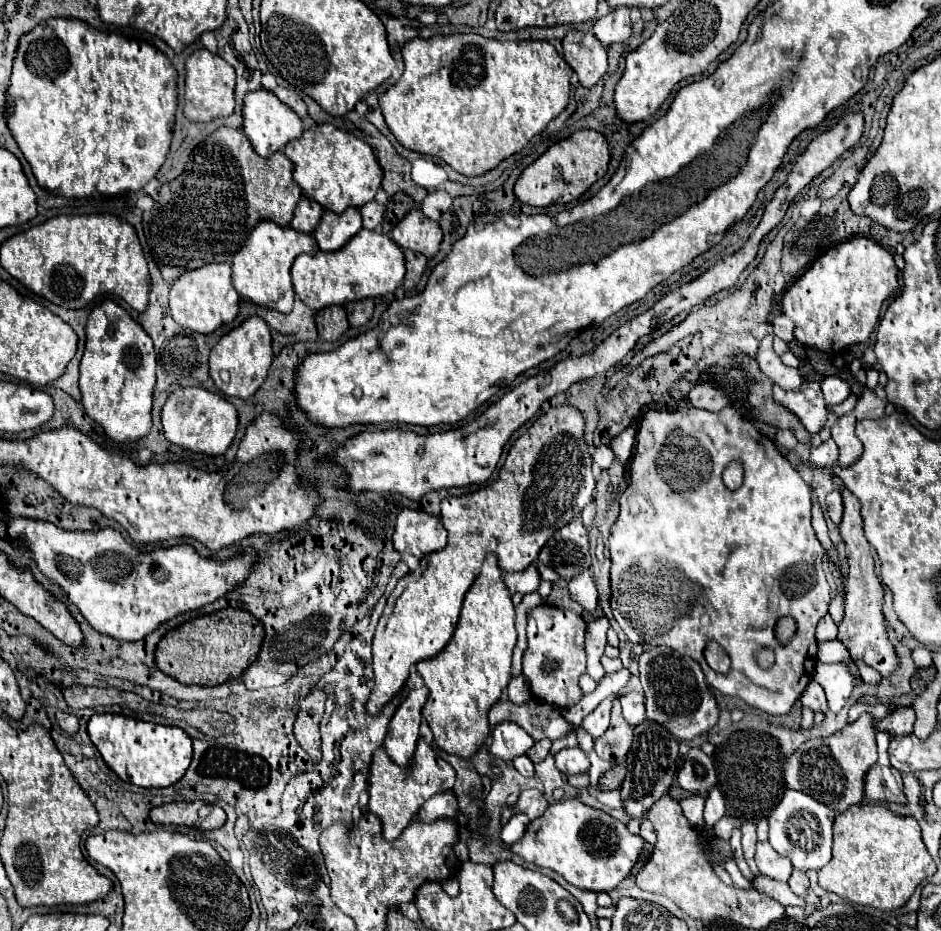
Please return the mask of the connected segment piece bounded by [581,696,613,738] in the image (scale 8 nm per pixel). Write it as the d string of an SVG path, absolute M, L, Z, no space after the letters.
M613 696L605 698L605 700L581 722L581 728L583 728L585 732L589 732L593 738L599 738L599 736L603 736L603 732L607 732L609 712L611 712L611 700L613 700Z

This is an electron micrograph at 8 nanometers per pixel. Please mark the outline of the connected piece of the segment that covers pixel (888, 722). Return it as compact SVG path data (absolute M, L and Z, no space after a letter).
M897 708L891 716L883 718L877 722L879 732L887 732L891 736L905 736L913 734L913 722L915 722L915 712L911 708Z

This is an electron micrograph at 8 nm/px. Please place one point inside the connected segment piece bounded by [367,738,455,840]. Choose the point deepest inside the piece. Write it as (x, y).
(395, 795)

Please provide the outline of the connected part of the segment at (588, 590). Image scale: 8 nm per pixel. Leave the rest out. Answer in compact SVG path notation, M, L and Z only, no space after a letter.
M581 572L579 576L575 576L569 584L567 584L569 596L571 600L579 602L587 612L595 610L597 606L597 588L593 584L593 578L589 572Z

